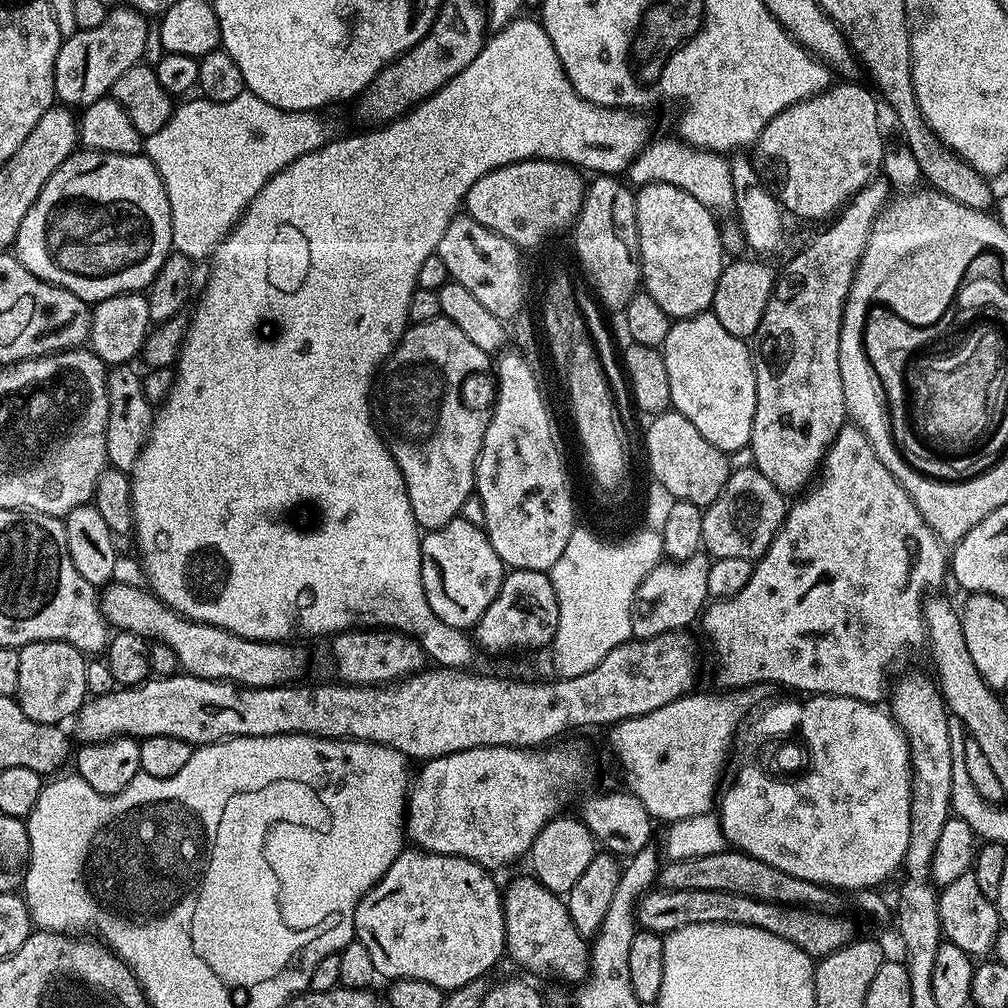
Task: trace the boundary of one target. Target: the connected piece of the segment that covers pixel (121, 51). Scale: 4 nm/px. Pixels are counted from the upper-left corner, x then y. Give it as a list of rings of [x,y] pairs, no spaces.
[[[131,6],[113,7],[102,26],[94,26],[94,30],[77,30],[65,39],[54,66],[56,100],[73,110],[83,110],[109,95],[114,82],[144,60],[149,23],[149,17]]]

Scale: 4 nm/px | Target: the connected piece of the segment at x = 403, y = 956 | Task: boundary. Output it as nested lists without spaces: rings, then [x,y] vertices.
[[[402,850],[398,854],[398,858],[394,858],[390,870],[386,870],[386,874],[382,874],[382,878],[378,883],[361,898],[354,914],[355,939],[360,940],[362,946],[366,946],[366,950],[370,950],[370,959],[374,961],[377,977],[384,978],[384,976],[388,976],[389,981],[421,980],[422,982],[430,982],[430,986],[438,986],[445,990],[464,987],[468,982],[473,982],[474,979],[487,977],[490,973],[488,971],[499,962],[500,955],[503,957],[506,952],[504,946],[504,939],[506,938],[504,901],[501,889],[499,887],[496,889],[496,884],[492,881],[493,873],[481,864],[475,864],[473,860],[467,860],[461,856],[447,856],[446,854],[423,850],[408,851]]]

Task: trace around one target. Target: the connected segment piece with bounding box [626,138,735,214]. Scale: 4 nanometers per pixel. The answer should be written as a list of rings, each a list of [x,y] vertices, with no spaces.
[[[671,139],[651,141],[632,160],[631,166],[626,170],[629,183],[636,188],[646,184],[676,186],[715,213],[731,211],[735,198],[729,159],[721,153],[695,148],[683,141]]]

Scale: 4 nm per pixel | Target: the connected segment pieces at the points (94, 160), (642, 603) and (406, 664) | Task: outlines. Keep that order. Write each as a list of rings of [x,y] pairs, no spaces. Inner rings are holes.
[[[87,150],[73,152],[66,158],[66,162],[62,162],[62,166],[58,166],[58,170],[54,170],[54,174],[50,174],[46,186],[42,186],[42,194],[38,194],[34,206],[30,206],[30,210],[26,210],[26,218],[22,218],[22,226],[18,226],[18,234],[14,243],[16,259],[22,262],[22,266],[26,266],[26,270],[30,270],[30,274],[42,278],[48,284],[57,284],[60,288],[70,290],[70,294],[74,294],[86,302],[97,302],[114,295],[122,295],[124,292],[139,292],[147,289],[172,251],[172,215],[170,214],[166,186],[158,174],[158,170],[148,161],[147,156],[143,154],[135,156],[106,154]]]
[[[697,554],[675,562],[661,562],[642,578],[632,603],[630,626],[632,635],[638,640],[649,640],[667,632],[679,632],[687,629],[687,624],[695,625],[703,613],[710,597],[706,590],[706,574],[709,557]]]
[[[353,630],[351,632],[340,632],[331,637],[330,644],[332,644],[332,664],[336,667],[335,679],[345,684],[359,686],[390,684],[421,671],[426,664],[426,657],[420,643],[413,640],[411,635],[395,630]]]

